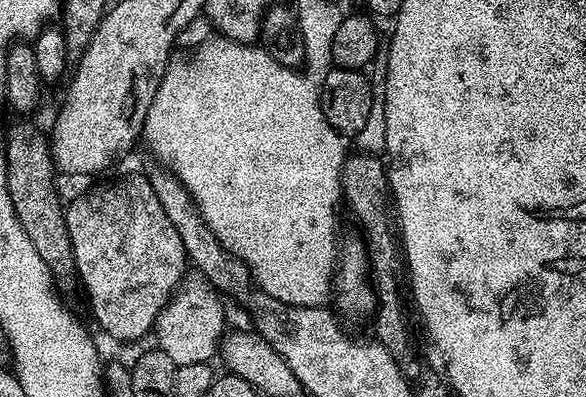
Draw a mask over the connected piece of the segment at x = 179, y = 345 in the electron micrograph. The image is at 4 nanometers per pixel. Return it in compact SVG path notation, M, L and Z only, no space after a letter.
M189 272L156 320L154 337L158 339L157 348L166 352L176 366L211 362L225 332L223 303L223 296L204 275Z

